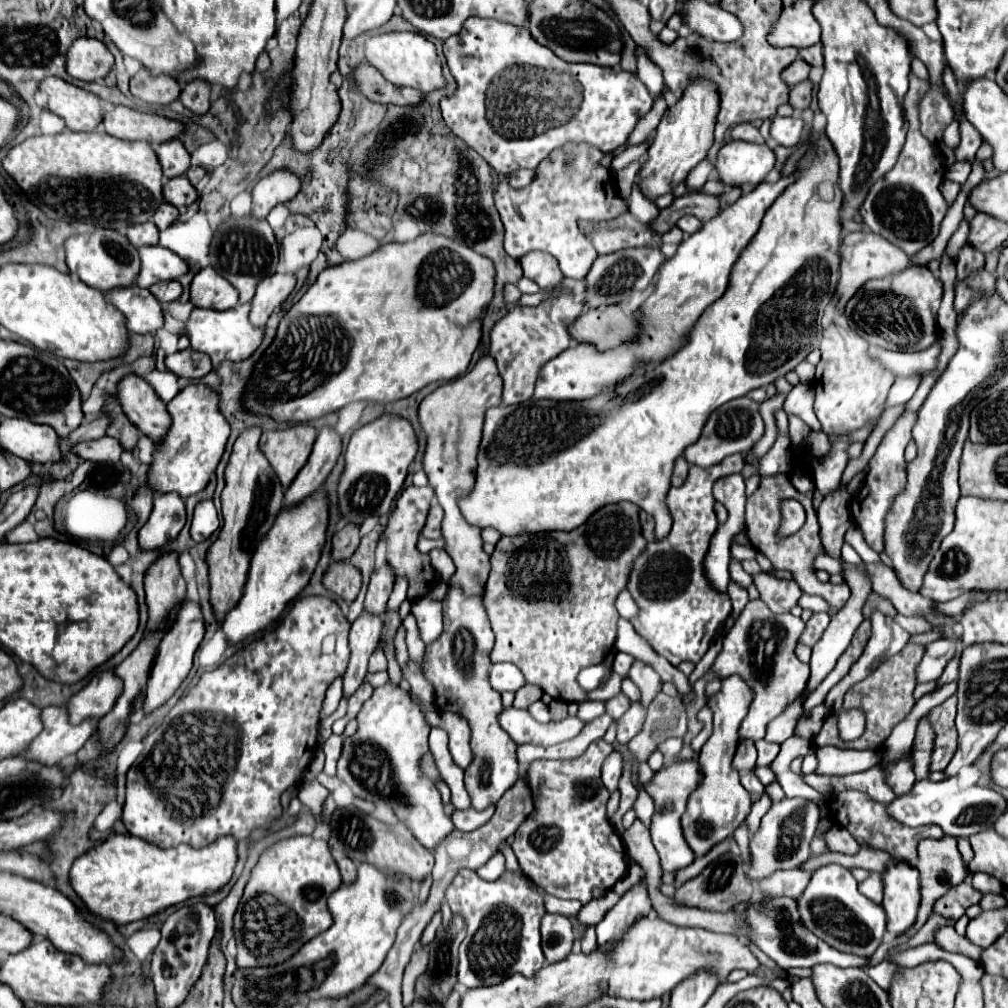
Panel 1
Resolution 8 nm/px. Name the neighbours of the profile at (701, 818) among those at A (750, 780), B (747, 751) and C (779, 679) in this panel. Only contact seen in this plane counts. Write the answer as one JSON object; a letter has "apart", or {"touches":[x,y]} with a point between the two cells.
{"A":{"touches":[742,785]},"B":{"touches":[733,757]},"C":{"touches":[752,698]}}

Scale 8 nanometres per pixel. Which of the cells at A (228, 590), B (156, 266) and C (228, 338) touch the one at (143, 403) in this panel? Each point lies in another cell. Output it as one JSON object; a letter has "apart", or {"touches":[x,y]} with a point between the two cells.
{"A":"apart","B":"apart","C":"apart"}

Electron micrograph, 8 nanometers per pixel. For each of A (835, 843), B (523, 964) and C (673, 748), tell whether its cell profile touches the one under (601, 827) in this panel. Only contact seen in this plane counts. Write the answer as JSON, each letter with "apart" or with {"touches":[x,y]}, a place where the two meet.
{"A":"apart","B":{"touches":[527,876]},"C":"apart"}

